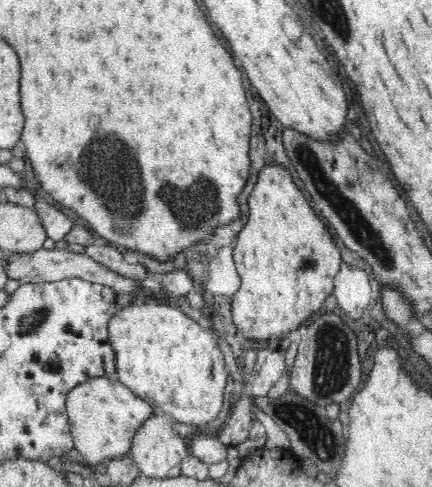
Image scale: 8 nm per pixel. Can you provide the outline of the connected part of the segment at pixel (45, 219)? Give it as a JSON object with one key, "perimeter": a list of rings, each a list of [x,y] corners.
{"perimeter":[[[43,194],[35,196],[35,200],[36,206],[33,210],[41,218],[47,237],[55,241],[65,240],[65,235],[75,227],[75,221],[69,215],[63,213],[61,209],[57,209],[55,205],[48,203],[48,199]]]}

